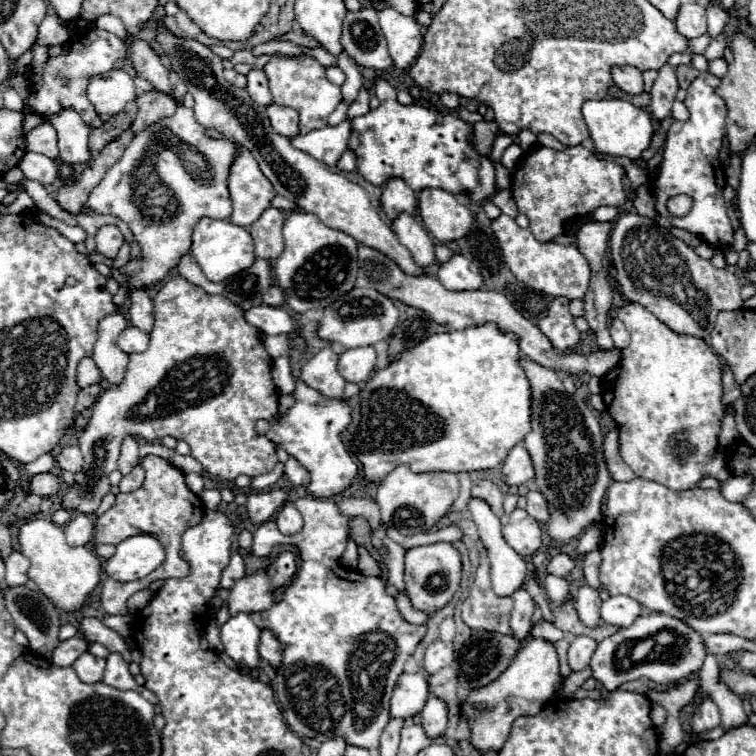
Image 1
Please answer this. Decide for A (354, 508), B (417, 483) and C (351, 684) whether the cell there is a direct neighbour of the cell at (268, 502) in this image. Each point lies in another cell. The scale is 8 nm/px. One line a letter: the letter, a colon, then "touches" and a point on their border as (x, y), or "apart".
A: apart
B: apart
C: touches (263, 522)

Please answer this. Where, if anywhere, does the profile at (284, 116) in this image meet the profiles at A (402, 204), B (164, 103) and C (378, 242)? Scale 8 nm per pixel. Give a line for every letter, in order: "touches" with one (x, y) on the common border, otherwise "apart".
A: apart
B: apart
C: touches (272, 127)

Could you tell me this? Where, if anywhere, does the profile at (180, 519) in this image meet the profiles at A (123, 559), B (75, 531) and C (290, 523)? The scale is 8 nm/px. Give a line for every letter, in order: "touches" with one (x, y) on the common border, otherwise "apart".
A: touches (153, 537)
B: touches (93, 532)
C: apart

